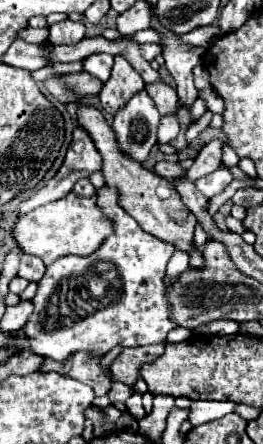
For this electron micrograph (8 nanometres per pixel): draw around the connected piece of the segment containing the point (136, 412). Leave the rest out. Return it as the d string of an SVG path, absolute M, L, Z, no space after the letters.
M133 392L133 394L131 394L127 400L125 400L125 406L127 406L127 410L129 410L129 412L131 412L135 418L143 418L143 416L145 416L141 394Z

